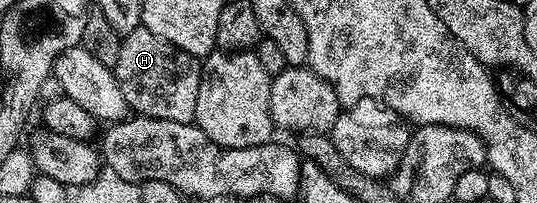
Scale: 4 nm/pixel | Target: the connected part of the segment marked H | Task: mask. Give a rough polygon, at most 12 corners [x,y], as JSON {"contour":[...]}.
{"contour":[[141,26],[113,71],[132,113],[194,121],[200,57]]}

